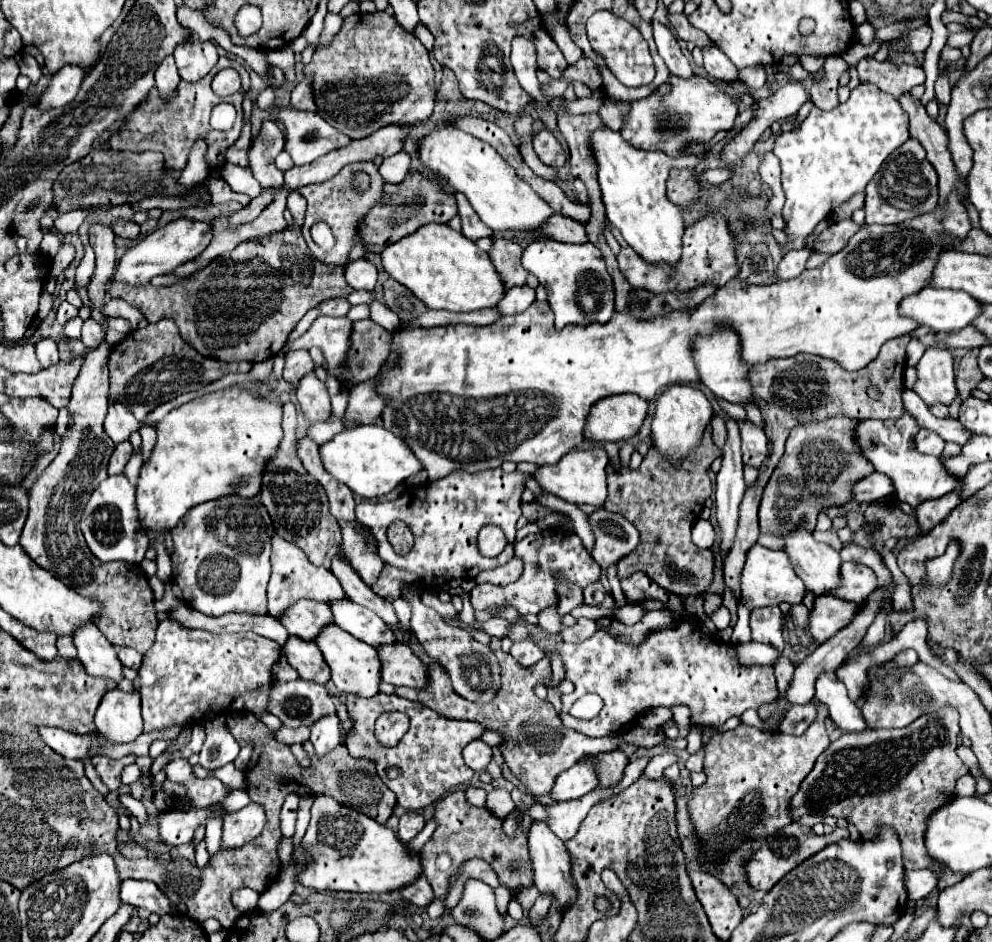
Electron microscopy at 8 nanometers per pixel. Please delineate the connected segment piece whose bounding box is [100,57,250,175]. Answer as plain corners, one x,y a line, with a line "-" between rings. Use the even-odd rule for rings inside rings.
220,57
220,61
216,63
216,67
206,75
202,77
200,81
196,83
188,83
188,81
180,81
178,89
174,91
174,97
170,99
160,99
158,95
150,99
144,99
122,123
120,127
106,139
106,143
100,143
100,149
114,149
114,151
136,151
136,153
142,153
142,151
160,151
164,155
164,173
180,173
186,163
188,163
188,155
190,155
190,149
196,145
198,139
204,139
206,141
206,161
212,169
218,169
220,165
226,163
226,151
228,147
232,147
236,143
236,139
240,137
240,131
242,131
242,125
244,125
244,111
242,111
242,93
234,93
230,97
216,97
210,89
210,81
212,77
216,75
216,71
224,69
224,67
234,67
240,77
242,77
242,91
246,91
250,87
250,75
246,71
244,65
240,65
236,59
232,57
-
218,103
232,103
238,111
238,117
236,117
236,123
230,131
214,131
210,129
208,125
208,119
210,119
210,111
214,105

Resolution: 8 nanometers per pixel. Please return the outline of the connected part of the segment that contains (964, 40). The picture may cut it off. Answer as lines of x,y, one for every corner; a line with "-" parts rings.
974,31
954,33
954,35
950,35
950,37
948,37
946,45
950,45
950,47
964,47
964,45
968,45
968,41
970,41
970,39
974,39

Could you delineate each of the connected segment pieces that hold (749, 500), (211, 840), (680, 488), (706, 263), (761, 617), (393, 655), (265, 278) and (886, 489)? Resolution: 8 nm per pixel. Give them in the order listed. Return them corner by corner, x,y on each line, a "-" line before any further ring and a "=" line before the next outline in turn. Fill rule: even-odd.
902,335
896,339
890,339
882,345
880,353
876,359
872,359
864,369
858,371
846,371
840,367
836,361
820,357
820,355
796,355
790,359
774,359
768,361
766,365
758,365
750,369
750,387
756,405
762,411
764,419
764,431
768,435
768,457
758,469
758,479
754,485
750,485
742,497
740,503
740,521
738,521
738,533
734,539
734,545
730,547
730,557
726,559
724,565
724,579
726,585
740,595
738,589
738,577
742,573
742,561
746,561
746,549
756,543
760,525
758,525
758,505
762,491
778,465
782,453
784,453
784,443
790,435
790,431
796,425
804,423
814,423
814,421
824,421
828,417
844,415
856,421
862,419
900,419
904,415
904,405
902,405
902,377
906,369
906,345
910,343
910,335
-
876,385
882,391
880,401
872,401
866,397
866,387
=
210,821
210,825
206,825
206,851
210,857
214,857
214,853
220,851
220,831
222,831
222,821
=
712,427
704,431
702,445
690,453
690,461
682,467
670,467
656,449
650,449
638,471
624,469
614,475
610,469
610,491
604,507
626,517
640,531
640,545
630,557
618,561
618,579
628,579
634,573
646,573
652,581
676,595
700,595
712,581
714,557
708,549
700,549
690,539
690,527
700,517
704,501
712,493
712,481
708,477
710,463
720,457
722,451
712,441
=
710,213
708,217
686,227
682,235
682,257
674,265
646,263
632,247
624,247
616,259
618,259
622,275
636,289
646,289
650,293
678,293
686,289
696,289
700,285
720,287
720,285
726,285
730,279
734,279
738,275
736,247
738,243
732,235
730,221
720,213
=
768,605
754,609
750,617
752,627
752,639
758,643
772,643
778,645
778,649
784,649
782,639
782,611
778,605
=
396,641
390,645
378,645
378,659
382,663
382,679
390,685
426,687
426,665
412,653
408,643
=
292,191
286,206
293,216
286,233
244,241
178,285
144,285
142,289
110,285
110,295
136,305
150,323
172,319
188,345
220,361
258,363
278,355
288,333
304,313
328,299
348,297
352,293
352,287
344,279
344,267
330,267
316,261
298,235
298,225
302,225
306,211
304,197
=
870,473
868,477
852,485
852,501
860,501
860,503
870,503
890,493
894,493
894,487
890,485
888,477
882,477
882,473

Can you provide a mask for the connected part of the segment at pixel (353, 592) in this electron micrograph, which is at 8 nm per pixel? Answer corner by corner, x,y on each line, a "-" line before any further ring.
334,555
332,557
332,573
338,577
346,597
350,597
354,603
374,611
388,627
398,627
398,617
392,609
392,605
386,603
386,599
382,599
380,595
376,595
360,577
358,573
350,567
350,563
344,561
344,557

